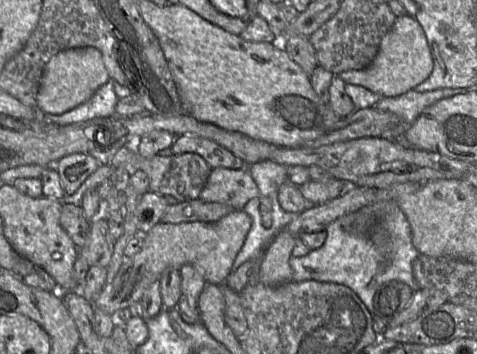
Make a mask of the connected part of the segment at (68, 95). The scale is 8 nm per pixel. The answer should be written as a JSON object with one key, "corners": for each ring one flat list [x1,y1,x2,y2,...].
{"corners":[[82,47,60,51,44,67,36,96,36,107,44,113,63,114,87,102,109,80,110,76,98,49]]}

